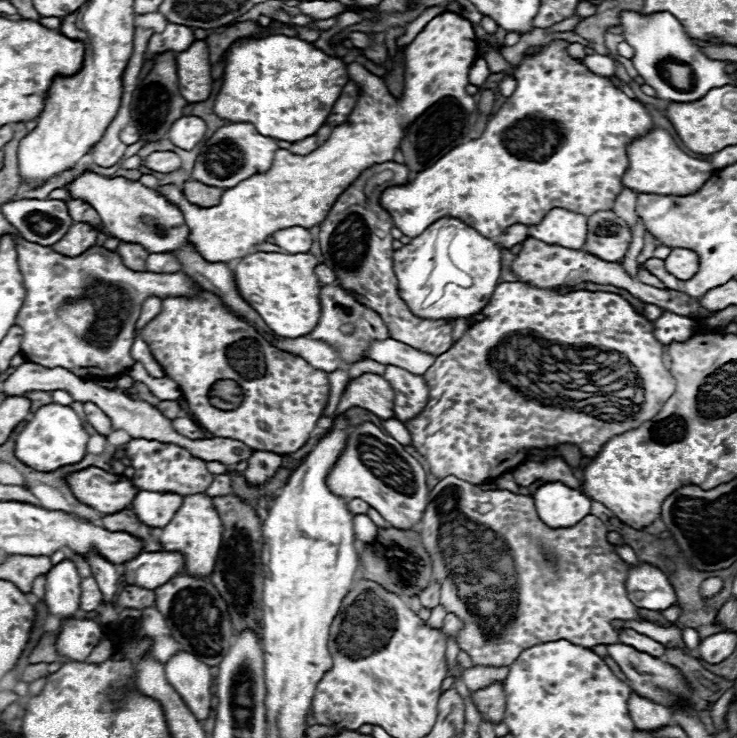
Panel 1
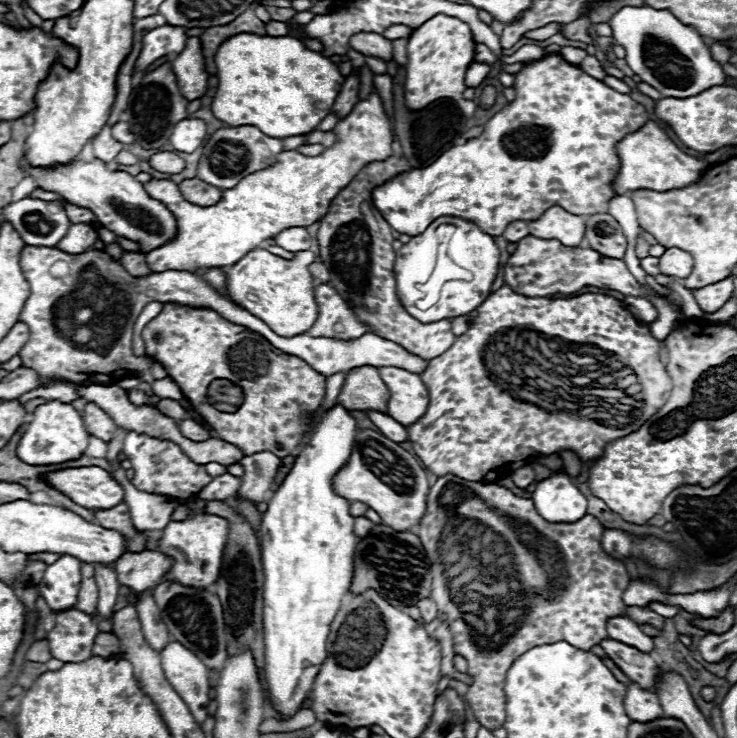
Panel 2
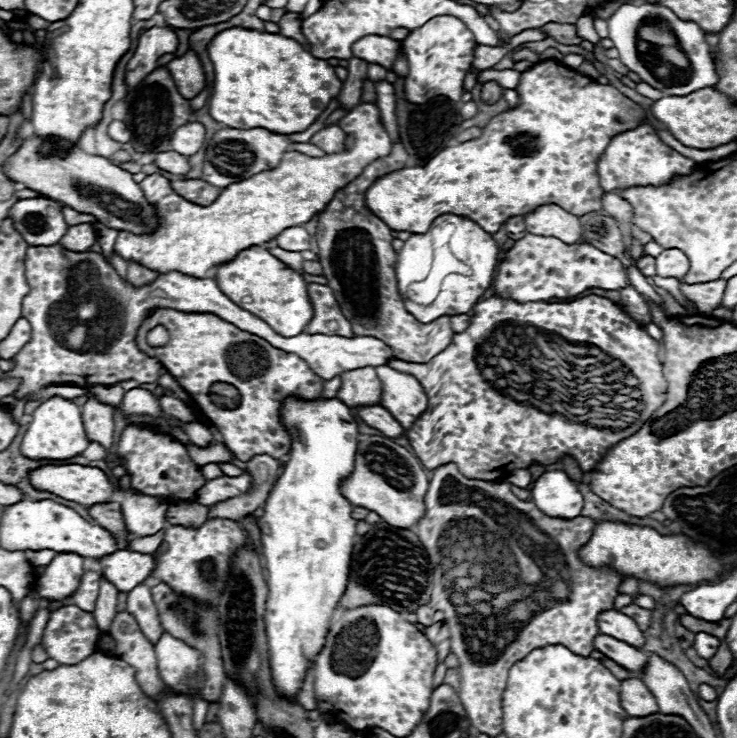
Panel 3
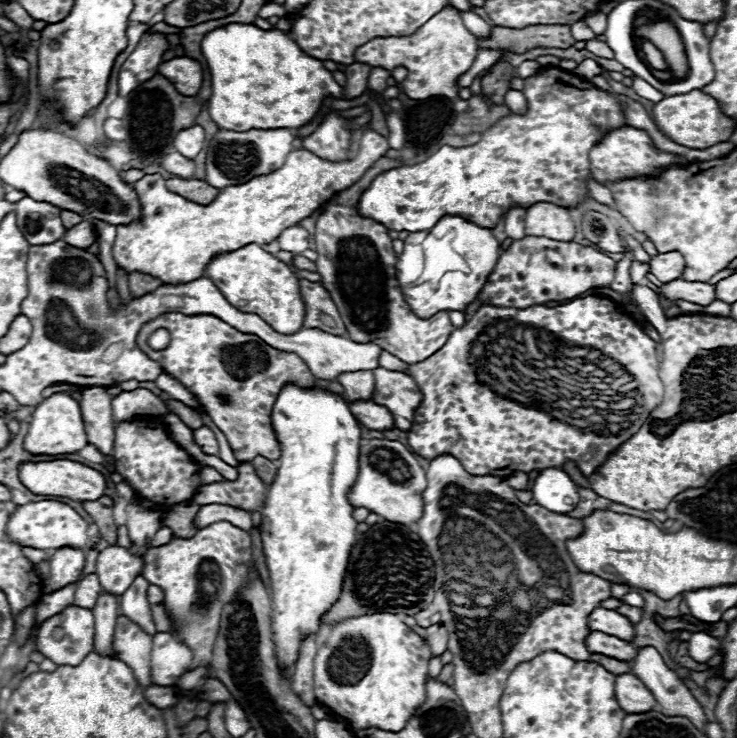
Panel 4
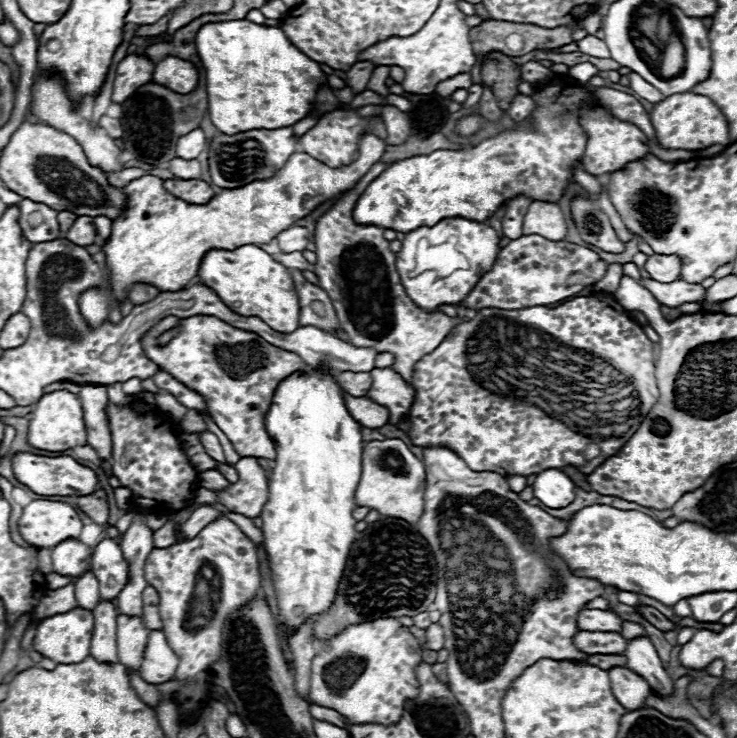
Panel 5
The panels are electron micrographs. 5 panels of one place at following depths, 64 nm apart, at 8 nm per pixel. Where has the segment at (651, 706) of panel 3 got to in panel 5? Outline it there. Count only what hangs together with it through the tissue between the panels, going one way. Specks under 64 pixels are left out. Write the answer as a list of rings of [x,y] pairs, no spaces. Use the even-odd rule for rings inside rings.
[[[614,666],[608,672],[610,672],[610,688],[614,692],[614,698],[628,710],[644,708],[644,698],[652,692],[646,680],[642,680],[642,676],[638,676],[630,668]]]

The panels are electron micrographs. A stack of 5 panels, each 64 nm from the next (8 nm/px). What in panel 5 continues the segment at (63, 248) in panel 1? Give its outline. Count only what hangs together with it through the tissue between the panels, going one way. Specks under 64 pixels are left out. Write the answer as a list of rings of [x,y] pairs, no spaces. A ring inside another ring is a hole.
[[[78,216],[78,220],[72,224],[72,228],[64,234],[70,242],[78,246],[90,246],[96,240],[96,228],[92,216]]]

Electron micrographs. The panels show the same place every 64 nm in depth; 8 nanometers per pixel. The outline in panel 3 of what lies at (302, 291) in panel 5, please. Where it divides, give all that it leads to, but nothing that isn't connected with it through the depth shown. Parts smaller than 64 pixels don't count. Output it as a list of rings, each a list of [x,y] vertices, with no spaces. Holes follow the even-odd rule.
[[[308,284],[308,298],[314,308],[306,332],[326,332],[330,336],[354,336],[350,322],[344,318],[332,290],[324,284]]]

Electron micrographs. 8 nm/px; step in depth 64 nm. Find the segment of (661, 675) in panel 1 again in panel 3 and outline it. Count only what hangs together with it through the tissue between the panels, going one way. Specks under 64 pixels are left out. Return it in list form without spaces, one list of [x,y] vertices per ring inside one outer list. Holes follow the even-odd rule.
[[[598,634],[594,638],[594,650],[602,652],[604,656],[612,658],[616,664],[632,670],[632,672],[642,672],[642,666],[646,664],[646,654],[622,640],[616,640],[606,634]]]

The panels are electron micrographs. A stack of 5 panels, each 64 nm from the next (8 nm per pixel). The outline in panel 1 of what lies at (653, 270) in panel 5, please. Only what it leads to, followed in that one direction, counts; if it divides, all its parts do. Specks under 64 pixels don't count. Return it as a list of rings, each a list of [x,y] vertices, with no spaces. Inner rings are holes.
[[[672,248],[668,258],[664,258],[664,268],[678,280],[688,280],[698,270],[698,256],[688,248]]]

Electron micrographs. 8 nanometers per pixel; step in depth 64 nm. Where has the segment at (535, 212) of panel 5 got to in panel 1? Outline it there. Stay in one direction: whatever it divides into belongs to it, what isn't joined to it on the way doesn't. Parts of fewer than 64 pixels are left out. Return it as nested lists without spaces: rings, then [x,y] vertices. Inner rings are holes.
[[[564,208],[550,210],[540,224],[530,226],[530,236],[546,244],[560,244],[564,248],[580,250],[588,232],[588,218]]]

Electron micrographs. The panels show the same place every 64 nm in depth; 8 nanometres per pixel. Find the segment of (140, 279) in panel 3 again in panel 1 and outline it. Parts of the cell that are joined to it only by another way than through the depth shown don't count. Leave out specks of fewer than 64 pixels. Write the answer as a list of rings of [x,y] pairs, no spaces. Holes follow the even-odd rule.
[[[120,242],[118,246],[118,254],[122,256],[122,262],[126,264],[126,268],[134,270],[134,272],[142,272],[146,270],[146,258],[148,252],[140,246],[140,244],[130,244],[130,242]]]

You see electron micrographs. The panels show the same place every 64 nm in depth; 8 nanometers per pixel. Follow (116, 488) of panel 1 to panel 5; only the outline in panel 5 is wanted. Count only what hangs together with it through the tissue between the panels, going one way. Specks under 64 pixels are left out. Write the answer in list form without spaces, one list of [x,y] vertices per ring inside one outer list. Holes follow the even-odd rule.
[[[16,452],[12,458],[12,472],[18,482],[28,486],[32,492],[44,496],[86,496],[98,488],[96,474],[70,456],[48,458],[30,452]]]

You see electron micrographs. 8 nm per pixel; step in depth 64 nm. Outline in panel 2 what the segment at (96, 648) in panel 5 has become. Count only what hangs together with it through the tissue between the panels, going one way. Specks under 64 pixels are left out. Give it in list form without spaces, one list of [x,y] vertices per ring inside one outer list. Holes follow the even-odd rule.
[[[100,566],[96,568],[96,584],[98,584],[98,590],[100,590],[100,596],[98,596],[98,606],[96,606],[96,616],[100,620],[104,618],[110,618],[114,614],[114,604],[116,604],[116,598],[118,598],[118,580],[116,580],[116,574],[114,570],[110,570],[108,566]]]

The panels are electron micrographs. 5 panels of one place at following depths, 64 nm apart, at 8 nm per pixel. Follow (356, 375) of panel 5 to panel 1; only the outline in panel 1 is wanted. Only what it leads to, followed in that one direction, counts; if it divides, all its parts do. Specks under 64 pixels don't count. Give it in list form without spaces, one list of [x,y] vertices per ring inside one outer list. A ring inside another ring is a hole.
[[[366,372],[346,384],[336,414],[342,414],[352,406],[370,410],[378,418],[394,418],[394,392],[382,376]]]

